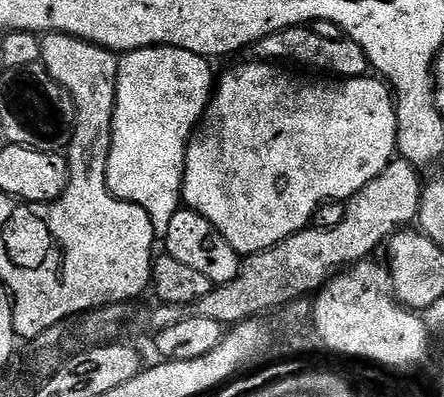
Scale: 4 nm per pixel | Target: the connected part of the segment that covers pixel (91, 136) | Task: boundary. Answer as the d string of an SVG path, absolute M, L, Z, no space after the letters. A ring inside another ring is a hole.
M47 34L42 39L41 66L46 68L53 79L69 84L78 117L74 125L74 139L68 151L74 155L110 154L110 131L114 128L114 102L118 88L118 60L115 52L106 47L98 47L88 40L64 34ZM94 87L102 87L102 100L94 96Z

